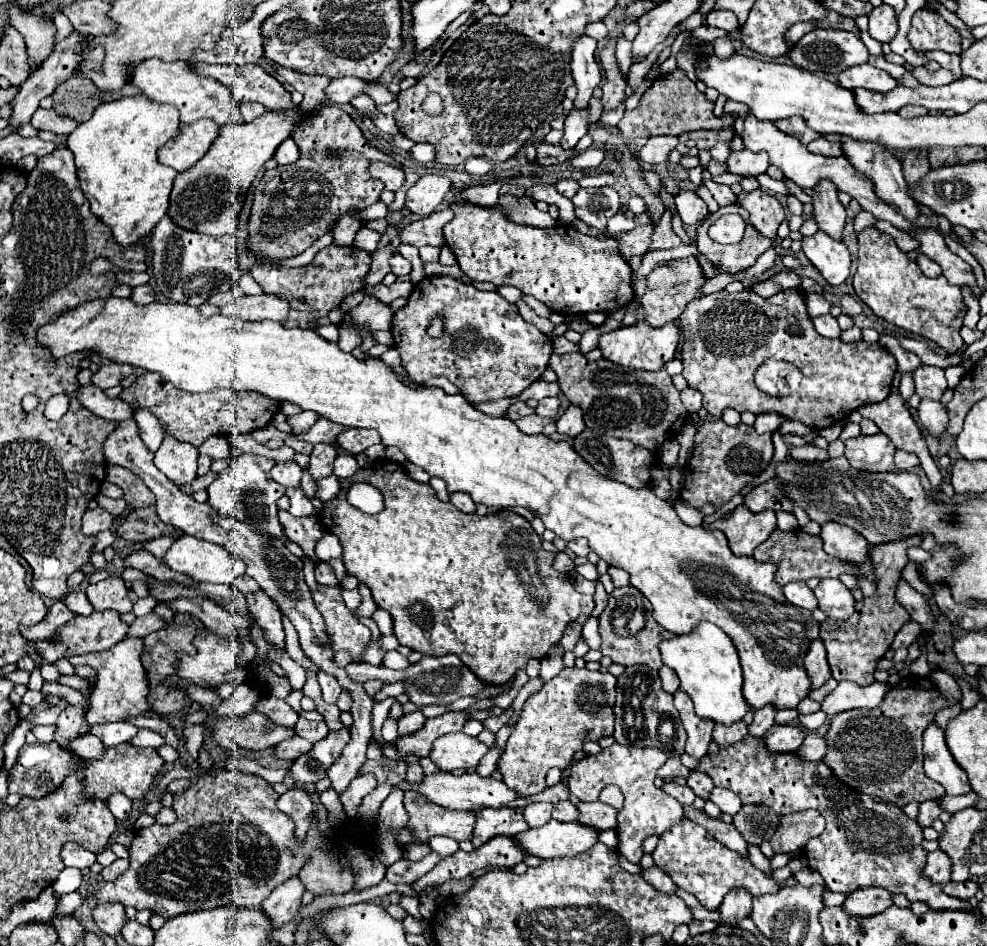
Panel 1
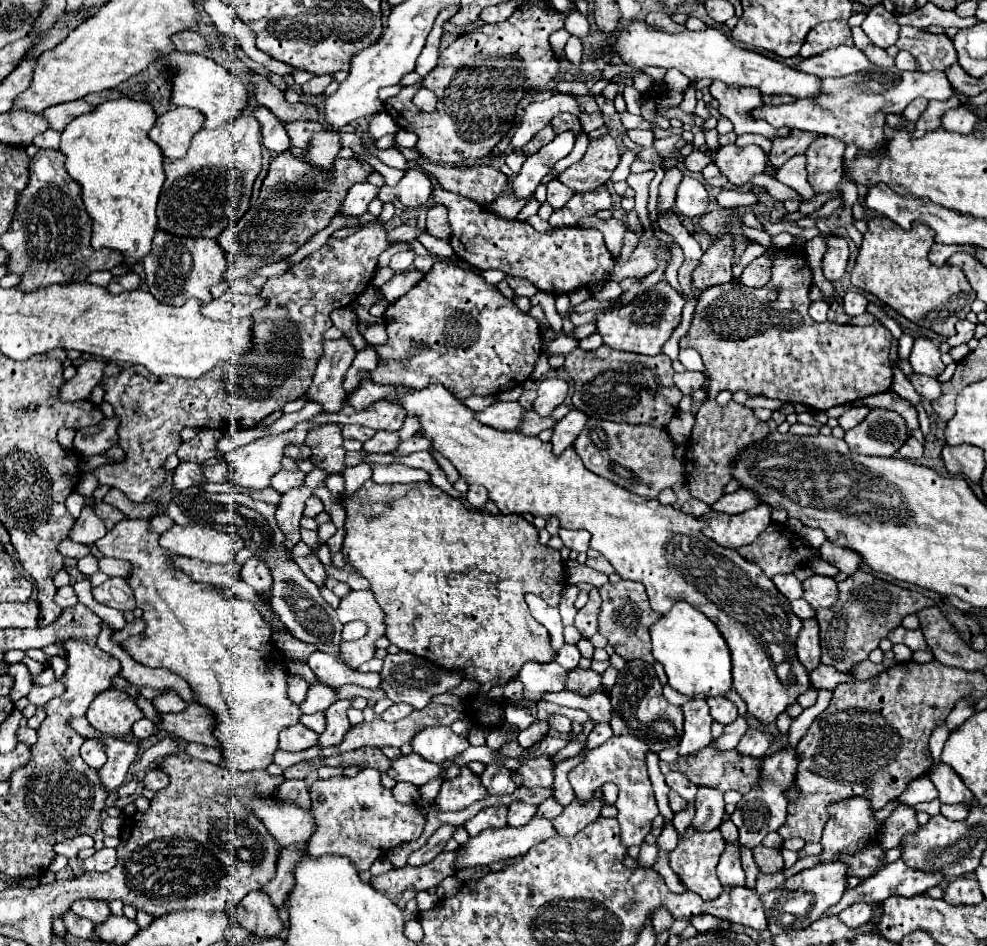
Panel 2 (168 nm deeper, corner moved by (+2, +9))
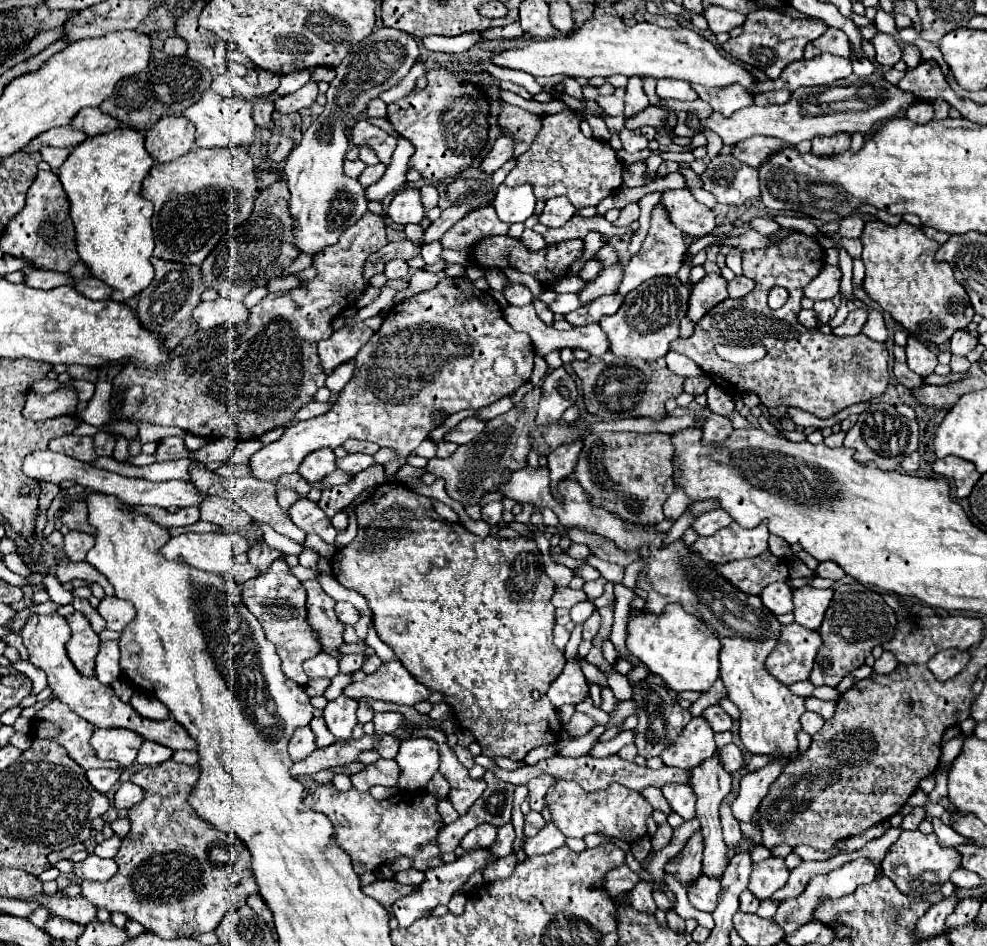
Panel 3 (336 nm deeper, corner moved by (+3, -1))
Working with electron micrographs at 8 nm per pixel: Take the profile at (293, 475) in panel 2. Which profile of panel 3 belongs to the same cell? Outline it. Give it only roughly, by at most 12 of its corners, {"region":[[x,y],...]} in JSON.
{"region":[[299,499],[289,509],[291,521],[305,533],[335,541],[331,517],[317,503]]}

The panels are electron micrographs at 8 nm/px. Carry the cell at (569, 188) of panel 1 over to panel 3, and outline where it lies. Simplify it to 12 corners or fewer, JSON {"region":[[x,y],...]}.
{"region":[[567,197],[545,203],[539,223],[563,227],[577,209]]}

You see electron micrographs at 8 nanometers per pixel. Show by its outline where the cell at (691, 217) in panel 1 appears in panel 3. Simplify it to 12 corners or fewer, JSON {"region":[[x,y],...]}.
{"region":[[665,189],[661,205],[685,235],[715,229],[715,213],[689,189]]}

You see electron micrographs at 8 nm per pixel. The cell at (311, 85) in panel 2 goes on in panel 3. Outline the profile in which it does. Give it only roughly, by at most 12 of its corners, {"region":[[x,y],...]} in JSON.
{"region":[[309,81],[299,91],[275,101],[279,115],[311,107],[317,97],[317,83]]}

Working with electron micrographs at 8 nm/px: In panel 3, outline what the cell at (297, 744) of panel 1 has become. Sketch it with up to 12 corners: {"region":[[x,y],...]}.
{"region":[[297,727],[289,743],[291,759],[311,755],[315,735],[311,727]]}

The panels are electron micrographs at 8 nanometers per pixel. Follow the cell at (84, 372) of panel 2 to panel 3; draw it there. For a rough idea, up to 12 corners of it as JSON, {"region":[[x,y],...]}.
{"region":[[29,391],[23,417],[45,421],[75,413],[77,393]]}

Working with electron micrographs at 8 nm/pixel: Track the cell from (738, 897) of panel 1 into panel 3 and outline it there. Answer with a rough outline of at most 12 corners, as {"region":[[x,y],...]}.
{"region":[[721,803],[719,817],[723,839],[729,847],[729,859],[733,847],[743,835],[739,821],[731,813],[729,803]]}

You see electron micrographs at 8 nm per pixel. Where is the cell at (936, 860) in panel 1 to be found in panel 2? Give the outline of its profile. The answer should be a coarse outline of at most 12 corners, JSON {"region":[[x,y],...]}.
{"region":[[886,865],[848,889],[828,915],[856,901],[914,897],[940,885],[942,873]]}

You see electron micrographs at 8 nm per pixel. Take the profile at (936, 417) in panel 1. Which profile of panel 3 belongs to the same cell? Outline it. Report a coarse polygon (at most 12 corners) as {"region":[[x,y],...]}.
{"region":[[895,361],[893,373],[907,389],[923,385],[905,361]]}

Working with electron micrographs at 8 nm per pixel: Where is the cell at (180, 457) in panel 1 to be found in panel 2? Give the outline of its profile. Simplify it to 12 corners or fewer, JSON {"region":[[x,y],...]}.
{"region":[[180,463],[172,483],[178,491],[200,485],[202,467]]}

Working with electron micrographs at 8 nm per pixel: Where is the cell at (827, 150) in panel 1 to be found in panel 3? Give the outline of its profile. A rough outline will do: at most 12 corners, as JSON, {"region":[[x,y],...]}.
{"region":[[751,137],[735,143],[731,155],[759,167],[787,143]]}

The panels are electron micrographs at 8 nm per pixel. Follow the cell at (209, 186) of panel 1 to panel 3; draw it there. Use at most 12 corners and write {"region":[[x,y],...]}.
{"region":[[245,147],[155,163],[153,257],[201,265],[251,215]]}

